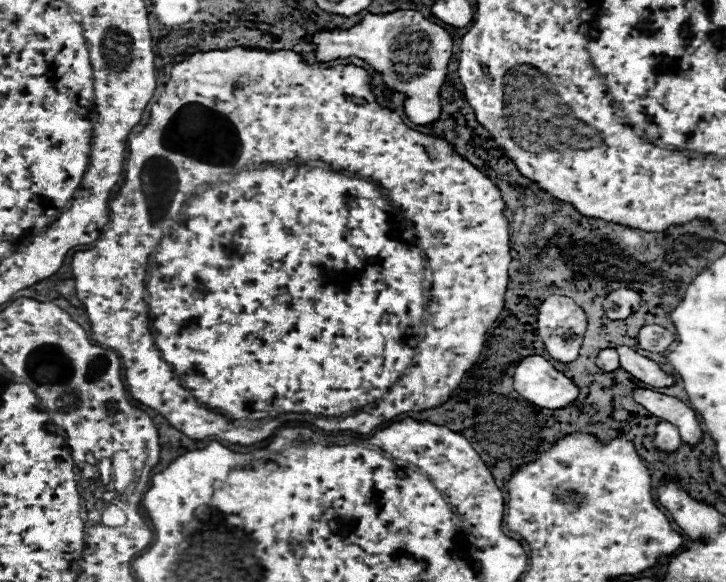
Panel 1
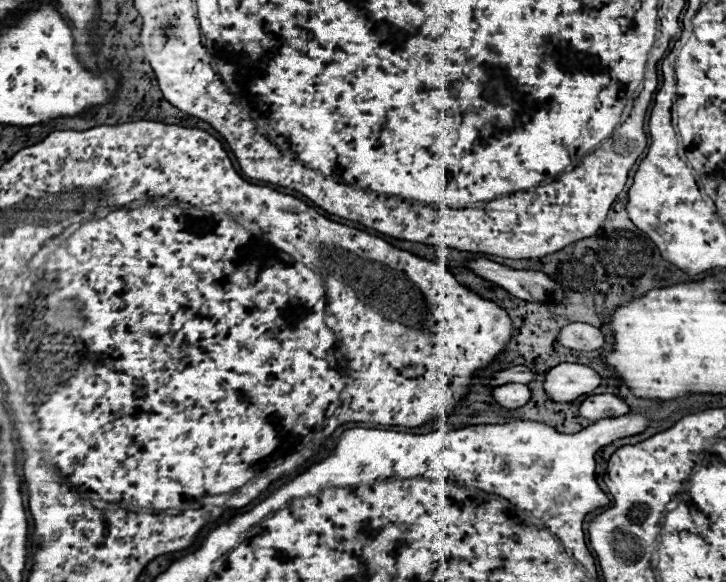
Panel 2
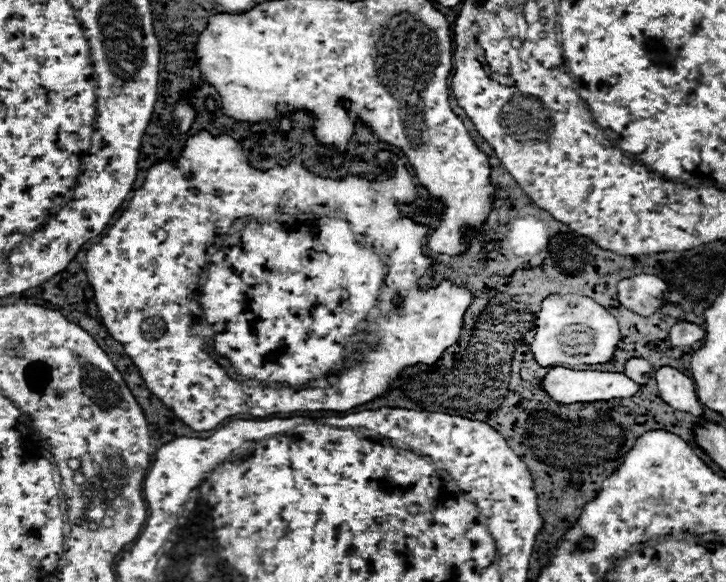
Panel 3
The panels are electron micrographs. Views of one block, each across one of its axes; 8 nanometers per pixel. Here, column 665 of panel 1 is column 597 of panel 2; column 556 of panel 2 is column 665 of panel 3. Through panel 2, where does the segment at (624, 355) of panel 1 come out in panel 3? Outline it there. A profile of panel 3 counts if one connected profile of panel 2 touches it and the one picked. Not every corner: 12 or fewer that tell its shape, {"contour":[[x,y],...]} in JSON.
{"contour":[[672,366],[654,372],[664,402],[702,416],[692,378]]}

